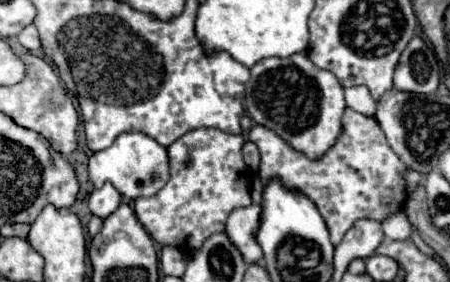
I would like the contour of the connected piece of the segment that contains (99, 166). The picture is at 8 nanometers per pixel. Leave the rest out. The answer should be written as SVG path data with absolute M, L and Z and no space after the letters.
M143 131L121 133L111 147L97 151L89 157L89 179L99 189L103 183L113 183L115 189L127 197L137 199L143 195L155 195L169 181L169 155L163 145Z

